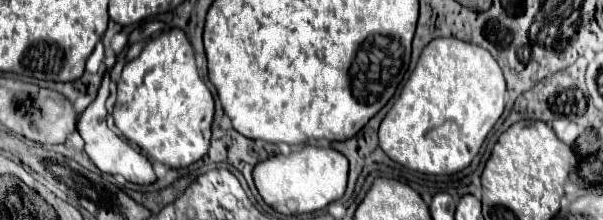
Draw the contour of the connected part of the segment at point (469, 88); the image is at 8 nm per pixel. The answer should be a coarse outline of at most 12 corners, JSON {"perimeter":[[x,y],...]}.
{"perimeter":[[435,38],[379,126],[393,162],[455,174],[503,114],[487,50]]}

